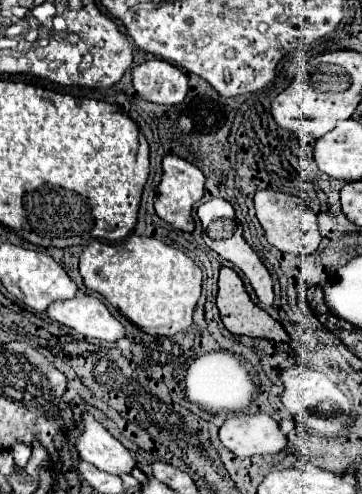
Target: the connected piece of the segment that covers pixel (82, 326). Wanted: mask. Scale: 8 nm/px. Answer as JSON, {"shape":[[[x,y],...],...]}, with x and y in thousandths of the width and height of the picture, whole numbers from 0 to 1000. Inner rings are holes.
{"shape":[[[215,595],[199,607],[144,611],[127,628],[133,644],[210,668],[227,680],[320,692],[343,684],[343,660],[304,636],[287,611],[249,595]]]}

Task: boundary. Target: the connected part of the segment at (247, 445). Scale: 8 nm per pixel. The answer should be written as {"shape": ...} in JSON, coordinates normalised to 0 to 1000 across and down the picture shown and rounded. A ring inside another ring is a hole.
{"shape":[[[707,834],[707,838],[652,838],[635,842],[613,862],[608,862],[608,891],[613,899],[646,915],[663,927],[685,927],[685,923],[740,923],[740,919],[768,919],[773,911],[790,907],[790,883],[773,874],[768,854],[757,846],[746,846],[729,834]]]}

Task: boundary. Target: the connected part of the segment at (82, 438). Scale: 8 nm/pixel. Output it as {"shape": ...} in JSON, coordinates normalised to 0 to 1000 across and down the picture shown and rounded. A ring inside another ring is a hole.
{"shape":[[[238,834],[227,838],[227,846],[232,858],[210,895],[221,927],[320,964],[365,960],[365,951],[376,947],[376,931],[354,915],[354,907],[326,895],[276,854],[265,854],[254,838]]]}

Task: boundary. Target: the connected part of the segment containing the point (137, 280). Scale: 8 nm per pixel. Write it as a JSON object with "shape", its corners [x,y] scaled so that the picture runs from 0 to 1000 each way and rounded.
{"shape":[[[365,474],[348,490],[276,490],[254,486],[221,514],[221,555],[232,575],[282,595],[320,628],[331,628],[365,656],[420,680],[475,680],[514,668],[530,656],[530,632],[558,587],[558,551],[508,510],[409,478]]]}

